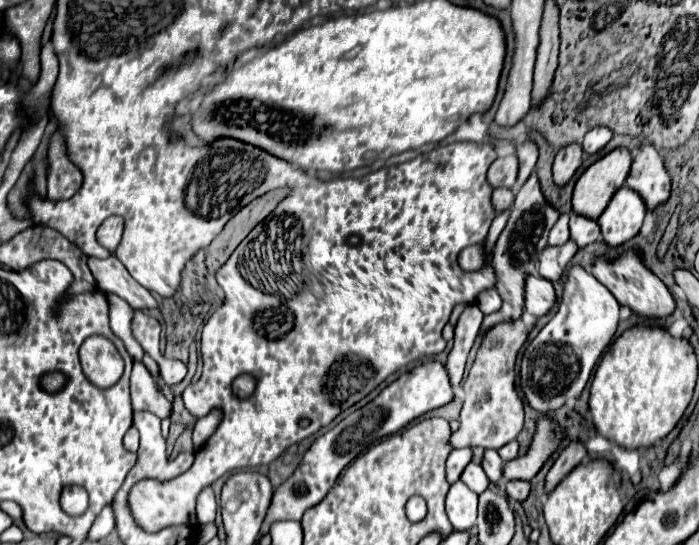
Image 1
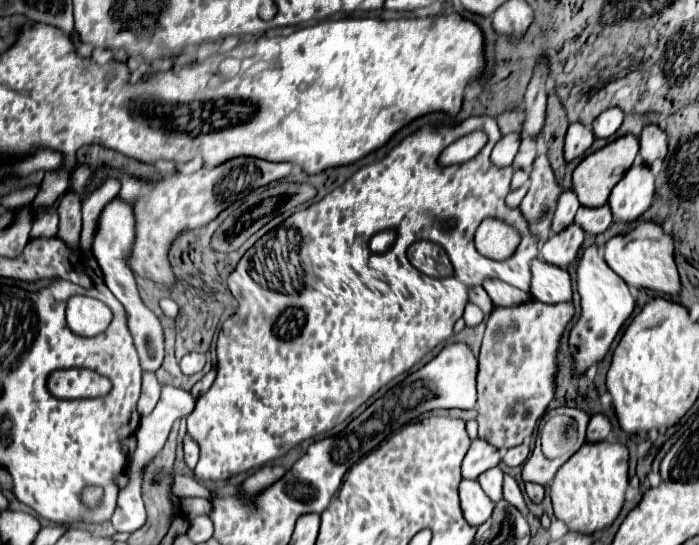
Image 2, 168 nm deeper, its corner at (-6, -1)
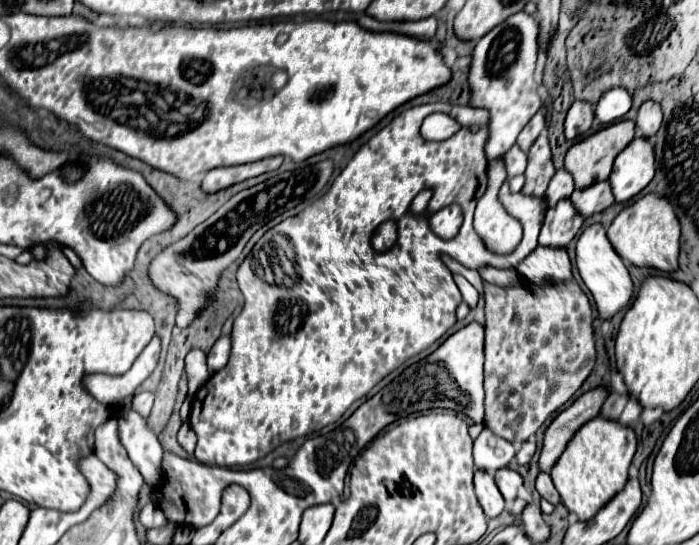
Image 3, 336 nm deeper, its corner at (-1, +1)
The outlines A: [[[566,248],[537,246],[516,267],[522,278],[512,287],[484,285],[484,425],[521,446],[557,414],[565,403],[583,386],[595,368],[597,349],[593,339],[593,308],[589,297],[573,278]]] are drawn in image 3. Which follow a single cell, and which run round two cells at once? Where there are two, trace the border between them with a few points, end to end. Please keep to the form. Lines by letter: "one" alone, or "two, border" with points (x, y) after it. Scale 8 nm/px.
A: two, border (572, 278), (558, 282), (549, 281), (543, 283), (533, 283), (522, 279)

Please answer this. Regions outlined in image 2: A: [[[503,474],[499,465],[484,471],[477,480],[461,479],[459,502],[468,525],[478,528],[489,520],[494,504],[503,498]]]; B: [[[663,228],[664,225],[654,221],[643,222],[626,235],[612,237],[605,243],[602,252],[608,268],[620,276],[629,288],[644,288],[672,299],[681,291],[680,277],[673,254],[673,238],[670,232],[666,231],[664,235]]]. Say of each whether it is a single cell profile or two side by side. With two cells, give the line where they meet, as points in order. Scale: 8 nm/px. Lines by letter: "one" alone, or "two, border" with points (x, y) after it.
A: two, border (477, 480), (476, 482), (493, 504)
B: one

